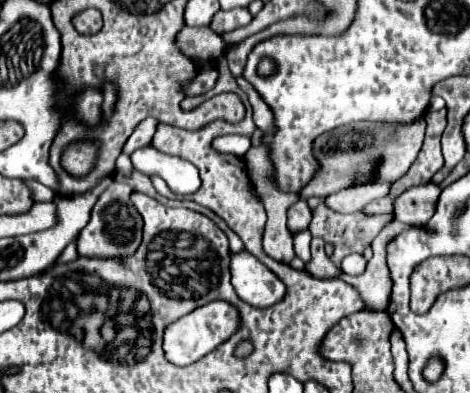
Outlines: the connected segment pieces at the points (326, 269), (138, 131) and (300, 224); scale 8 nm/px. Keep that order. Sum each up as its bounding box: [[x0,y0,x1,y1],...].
[[305,239,342,279],[122,117,158,155],[288,199,312,233]]

